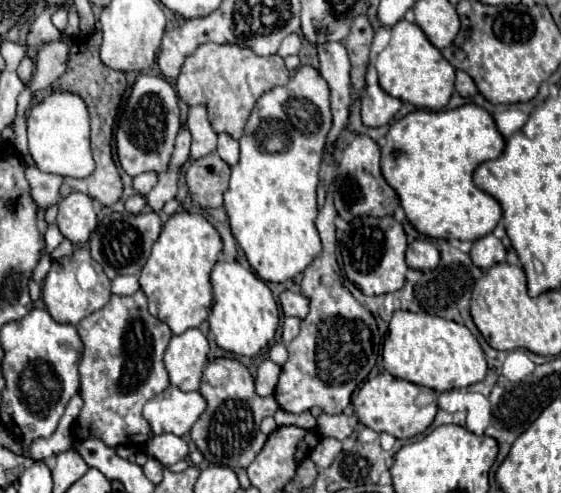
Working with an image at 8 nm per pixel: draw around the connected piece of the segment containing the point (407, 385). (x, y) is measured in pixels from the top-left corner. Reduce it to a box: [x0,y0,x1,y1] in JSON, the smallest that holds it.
[353,372,439,438]

